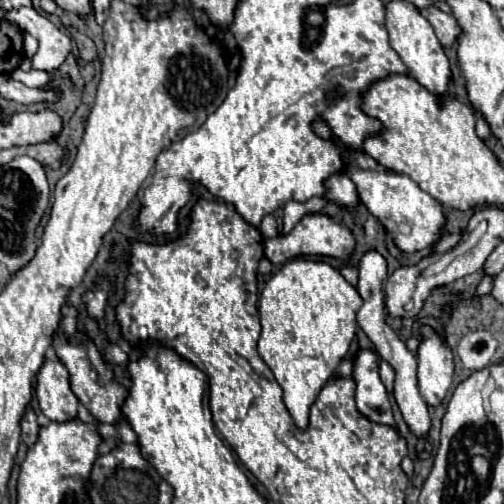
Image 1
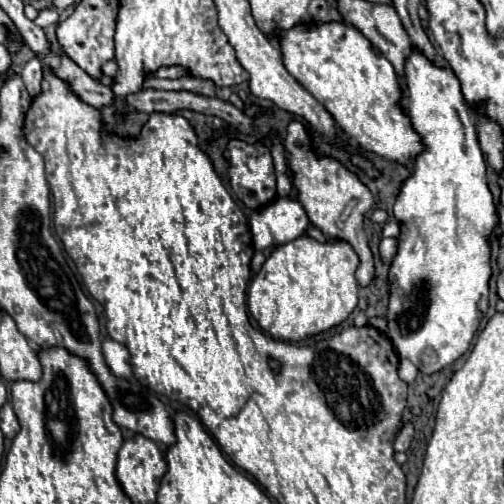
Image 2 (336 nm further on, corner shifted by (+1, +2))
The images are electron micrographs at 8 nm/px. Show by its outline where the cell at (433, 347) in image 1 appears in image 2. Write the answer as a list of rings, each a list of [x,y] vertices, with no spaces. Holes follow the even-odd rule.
[[[411,46],[411,54],[405,60],[405,80],[409,92],[409,116],[413,128],[421,134],[425,150],[415,158],[411,178],[401,186],[393,214],[401,222],[399,250],[391,262],[389,282],[389,338],[401,358],[411,360],[419,372],[433,374],[453,364],[463,356],[479,328],[481,318],[487,312],[489,296],[489,244],[487,236],[497,224],[497,212],[493,196],[487,188],[485,158],[479,146],[475,124],[471,122],[469,106],[463,100],[457,76],[447,66],[435,66],[417,46]]]

